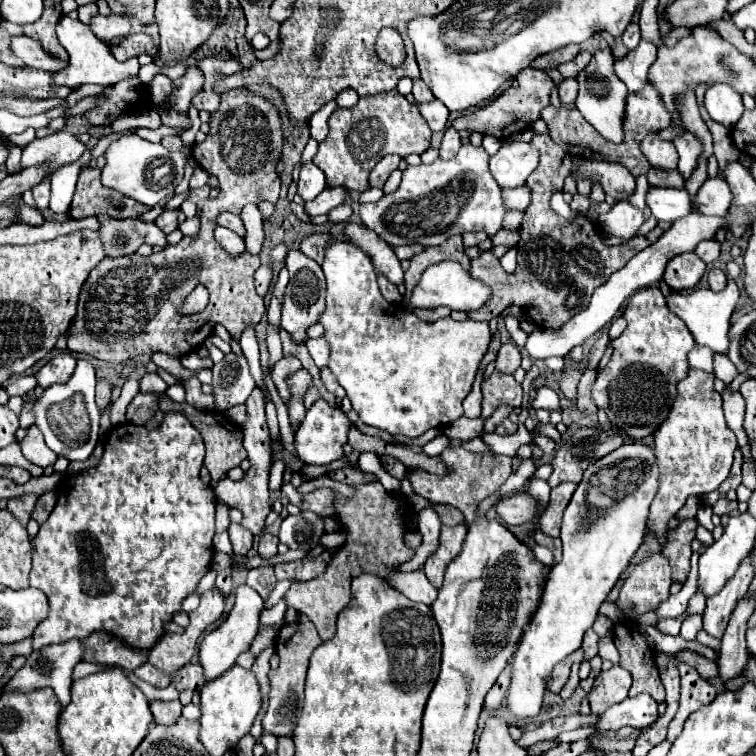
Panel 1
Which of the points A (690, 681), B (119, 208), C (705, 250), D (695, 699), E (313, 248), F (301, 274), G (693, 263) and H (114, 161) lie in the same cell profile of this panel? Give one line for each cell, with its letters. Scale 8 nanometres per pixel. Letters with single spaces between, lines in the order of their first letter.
A D
B
C
E
F
G
H

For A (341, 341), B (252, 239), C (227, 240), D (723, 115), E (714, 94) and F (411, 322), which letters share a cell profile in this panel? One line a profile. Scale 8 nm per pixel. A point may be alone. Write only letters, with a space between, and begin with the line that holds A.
A F
B
C
D E

